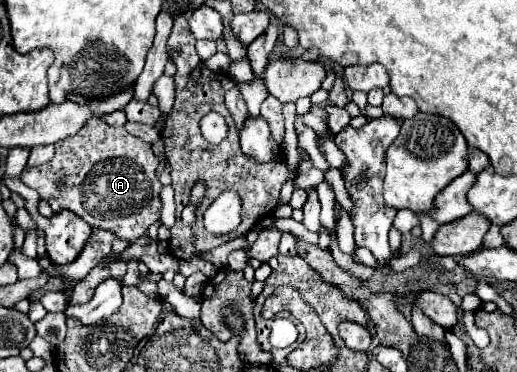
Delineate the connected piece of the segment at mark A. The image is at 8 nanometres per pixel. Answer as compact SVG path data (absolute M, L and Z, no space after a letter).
M91 118L81 126L81 130L75 136L69 136L55 144L55 156L47 164L27 168L21 174L21 180L39 192L43 200L47 200L53 208L53 212L59 210L71 210L77 216L81 216L89 226L93 228L105 228L119 236L121 240L127 240L129 244L137 242L137 238L143 238L147 228L155 224L161 218L161 190L163 184L155 176L157 170L157 156L153 154L151 146L145 144L141 138L135 138L127 134L125 128L111 128L99 118Z

